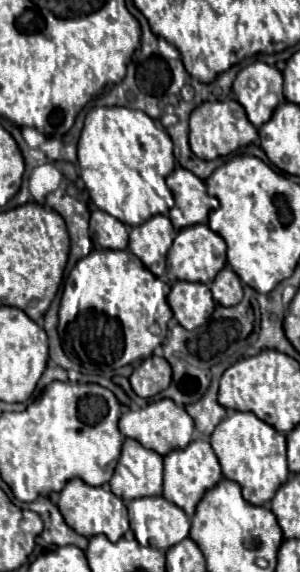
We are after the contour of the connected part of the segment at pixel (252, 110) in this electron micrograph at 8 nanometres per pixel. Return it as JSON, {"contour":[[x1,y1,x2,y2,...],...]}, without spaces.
{"contour":[[254,62,246,68,242,68,234,80,234,94,238,98,238,102,244,106,248,120,258,128,264,122,270,120,274,108,284,100,283,96,283,75,276,66,268,66,264,62]]}

